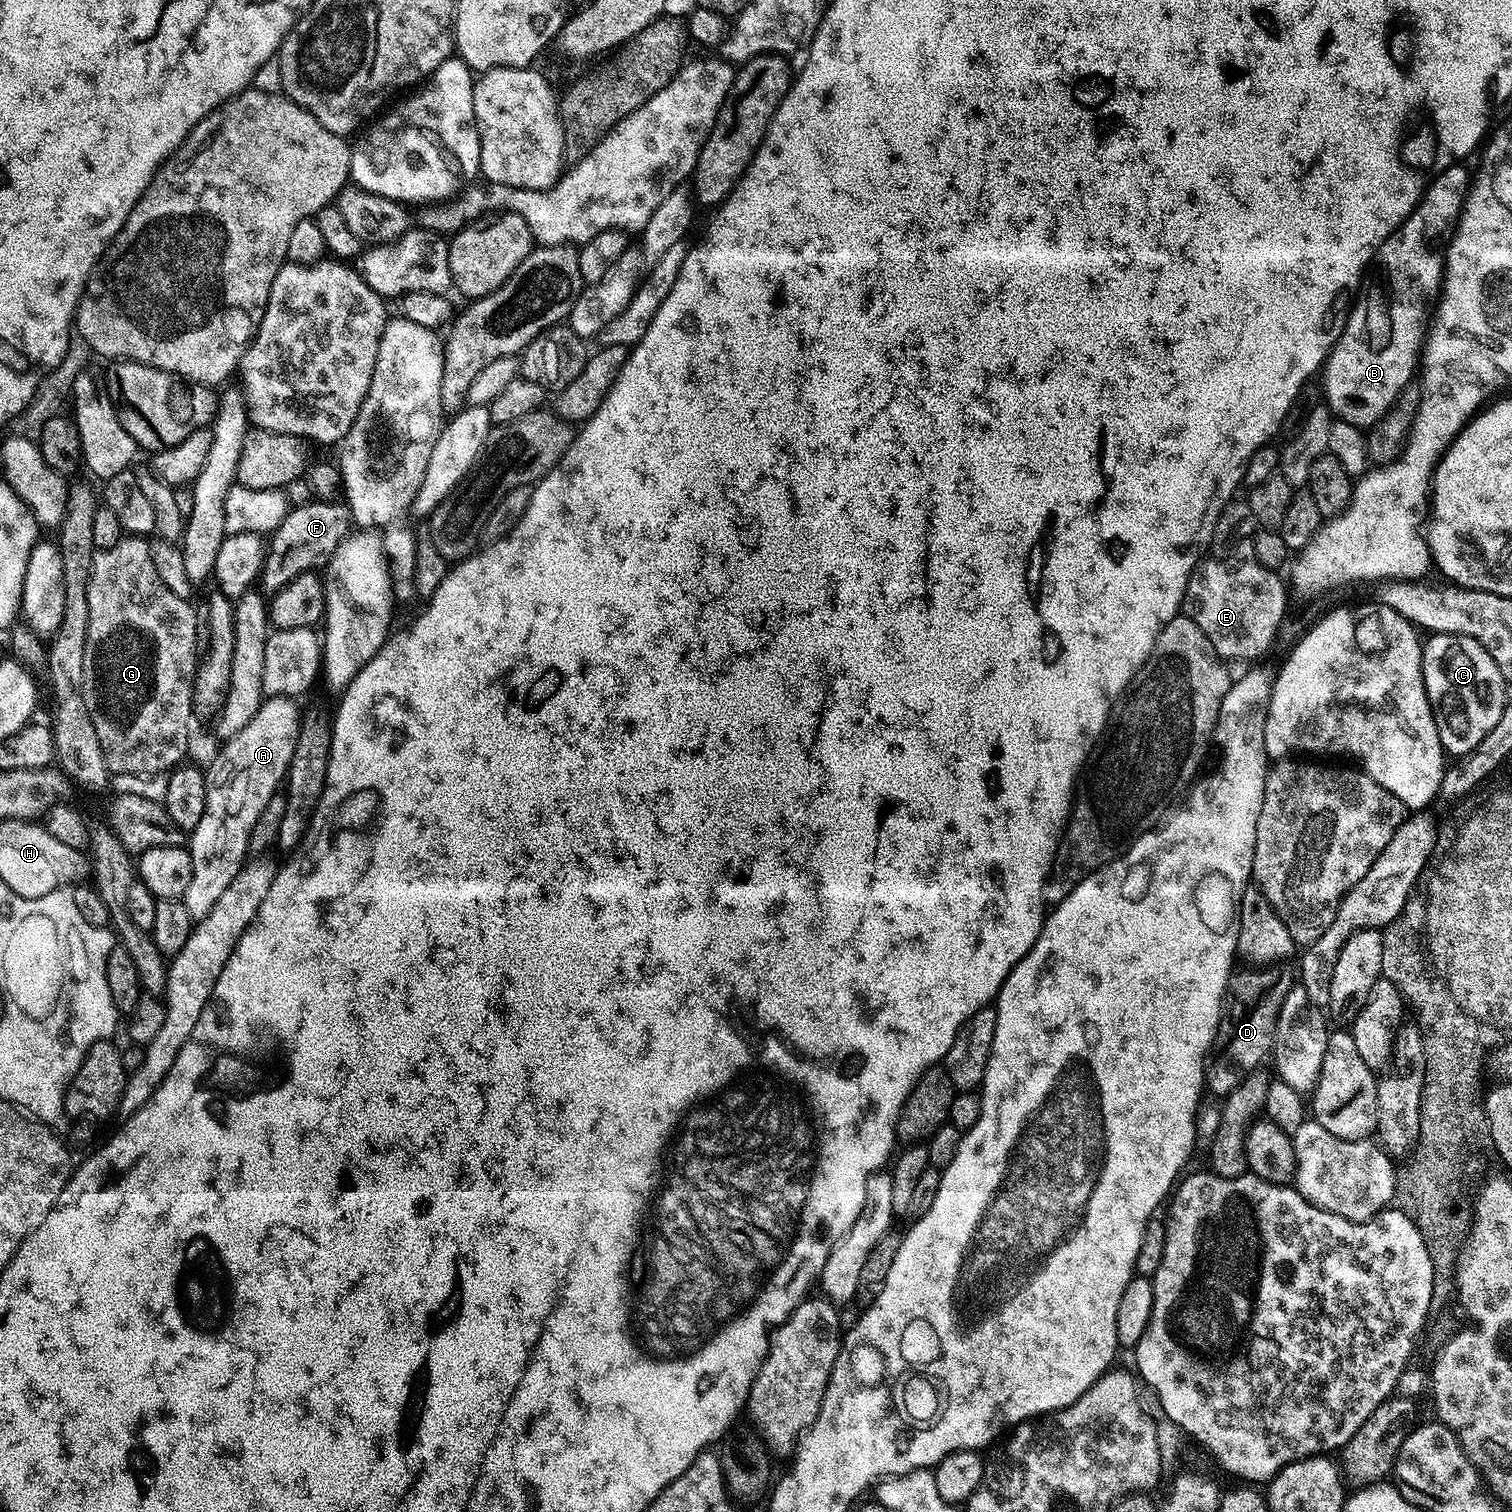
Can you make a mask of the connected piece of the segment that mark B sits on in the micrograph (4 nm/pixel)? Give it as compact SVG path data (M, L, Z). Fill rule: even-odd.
M1457 162L1439 169L1431 177L1430 183L1424 189L1424 195L1420 197L1420 203L1413 212L1382 242L1370 272L1372 285L1364 297L1361 295L1353 303L1342 334L1326 357L1322 368L1323 399L1341 421L1352 423L1356 428L1368 430L1378 423L1392 409L1392 403L1400 397L1402 389L1413 383L1415 376L1412 375L1415 372L1417 375L1426 329L1442 295L1445 248L1460 221L1460 211L1464 208L1464 199L1468 196L1470 187L1470 172L1467 172L1462 164Z

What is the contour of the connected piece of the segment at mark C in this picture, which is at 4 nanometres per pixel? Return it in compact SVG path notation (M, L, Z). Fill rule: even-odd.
M1438 632L1429 635L1427 639L1422 644L1424 657L1422 670L1426 694L1438 728L1438 738L1442 742L1445 753L1452 755L1453 752L1456 755L1453 757L1463 758L1474 750L1474 746L1478 746L1478 742L1482 742L1482 738L1486 738L1490 730L1494 730L1498 718L1502 718L1502 710L1506 703L1506 697L1504 697L1506 681L1504 675L1498 670L1494 658L1490 658L1488 651L1474 638Z

